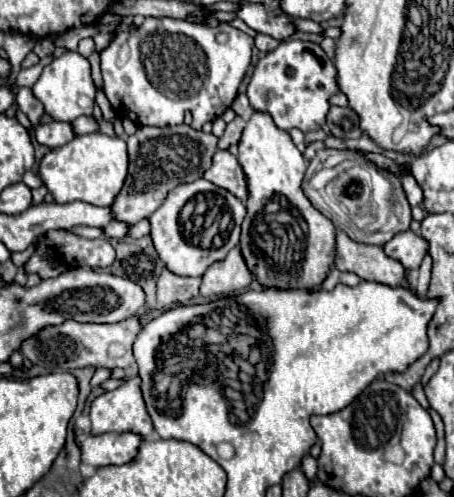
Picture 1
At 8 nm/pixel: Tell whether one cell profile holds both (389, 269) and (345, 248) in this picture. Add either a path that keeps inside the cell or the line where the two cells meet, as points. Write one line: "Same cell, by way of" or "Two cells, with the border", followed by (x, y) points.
Same cell, by way of (365, 259)

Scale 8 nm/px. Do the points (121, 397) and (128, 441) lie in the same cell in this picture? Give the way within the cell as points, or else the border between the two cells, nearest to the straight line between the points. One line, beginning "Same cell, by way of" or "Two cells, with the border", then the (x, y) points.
Two cells, with the border (89, 432), (92, 436), (101, 436), (102, 434), (107, 434), (108, 432), (135, 432), (141, 434), (145, 439)

